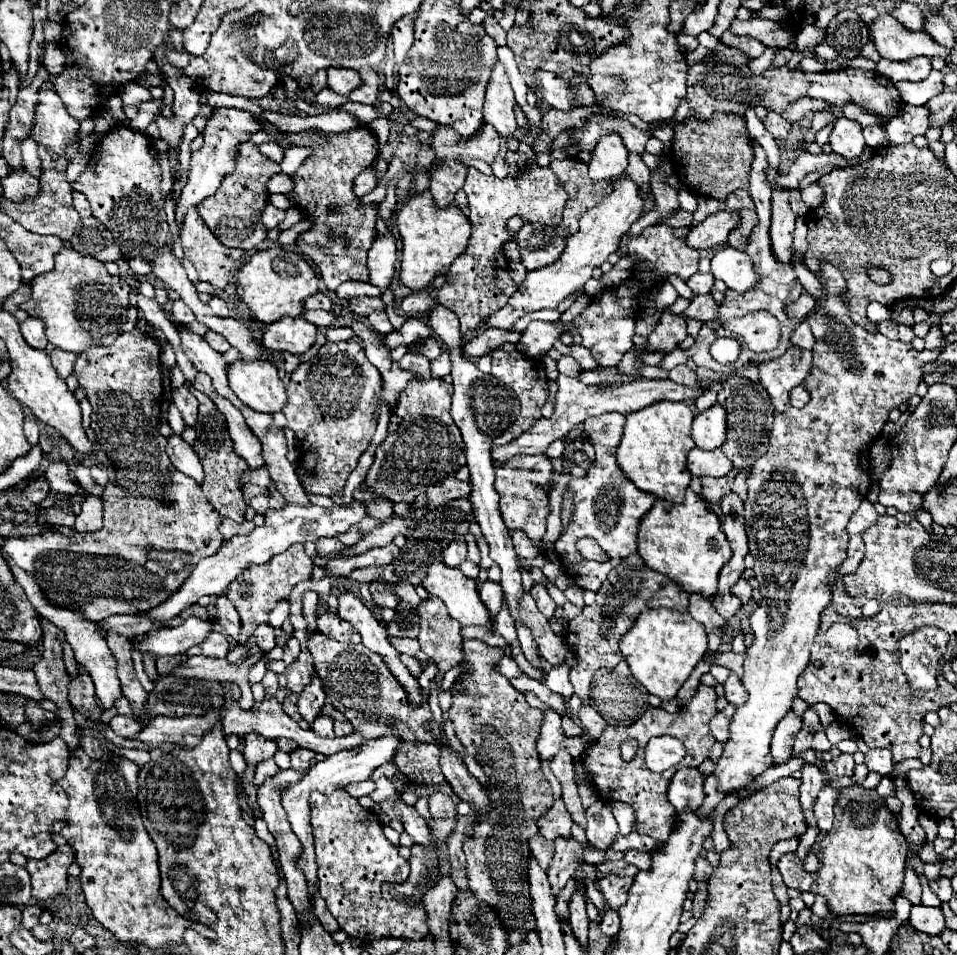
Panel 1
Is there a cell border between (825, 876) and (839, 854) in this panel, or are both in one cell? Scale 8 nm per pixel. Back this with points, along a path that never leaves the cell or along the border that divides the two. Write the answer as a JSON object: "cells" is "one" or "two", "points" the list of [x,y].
{"cells":"one","points":[[835,867]]}

